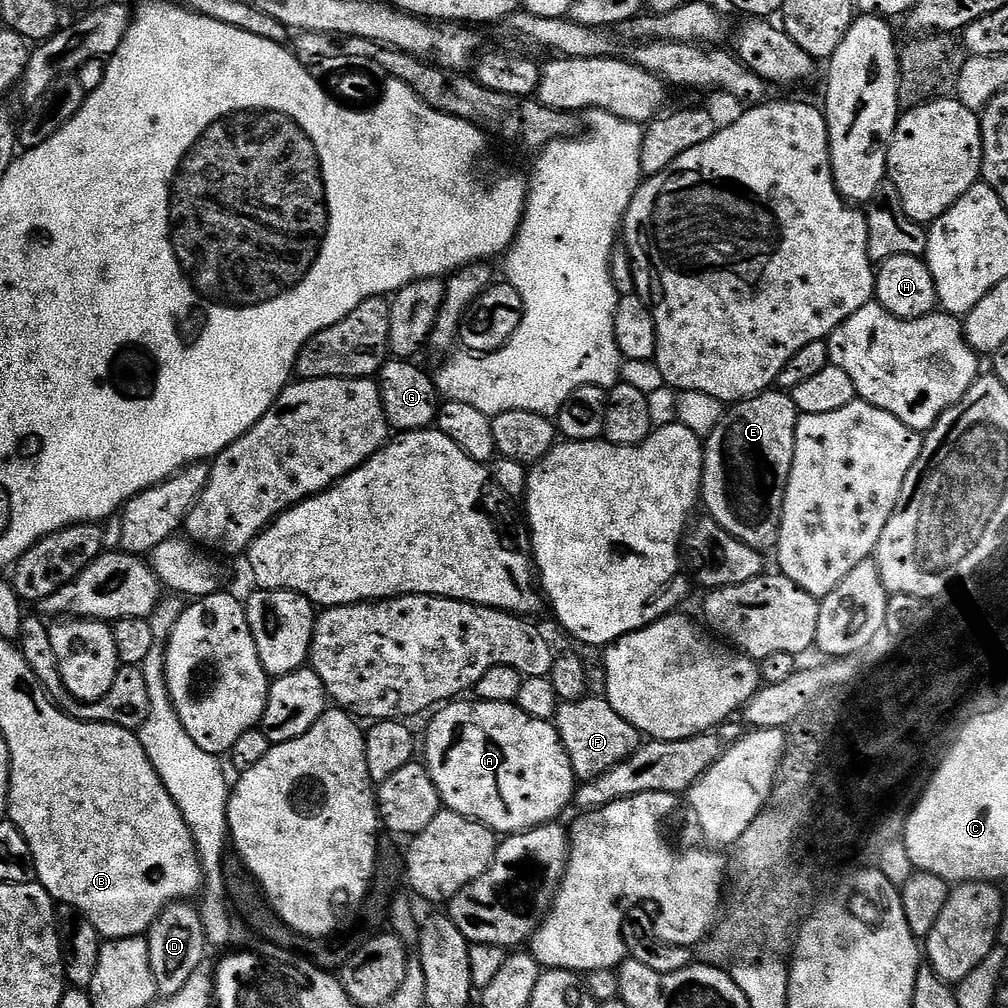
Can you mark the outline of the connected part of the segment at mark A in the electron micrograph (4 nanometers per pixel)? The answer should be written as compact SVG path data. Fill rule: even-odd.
M468 698L445 703L437 711L441 712L429 722L428 737L422 740L422 756L425 756L423 759L443 807L449 812L462 814L467 820L485 824L497 834L529 832L532 828L559 821L568 804L570 808L573 803L578 779L555 723L530 718L530 714L516 704L482 699L475 703L471 704Z

